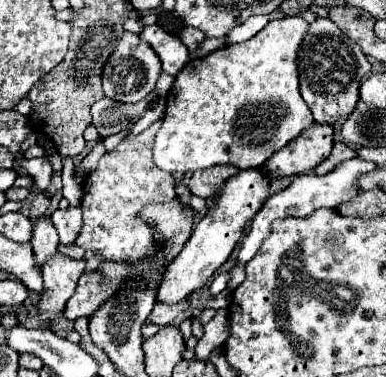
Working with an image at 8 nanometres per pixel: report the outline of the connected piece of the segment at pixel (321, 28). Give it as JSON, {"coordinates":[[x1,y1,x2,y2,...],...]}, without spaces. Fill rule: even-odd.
{"coordinates":[[318,17,310,23,306,39,298,49,298,73,300,73,300,95,310,105,310,111,318,123,336,123,348,117,358,103,358,87,370,73,370,63,362,49,346,37,338,25,330,19]]}

